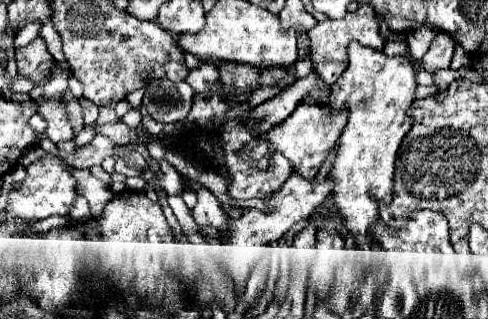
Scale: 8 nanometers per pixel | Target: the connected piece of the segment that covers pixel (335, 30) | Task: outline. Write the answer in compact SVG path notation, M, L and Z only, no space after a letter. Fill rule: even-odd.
M359 5L359 9L355 13L347 13L343 19L339 21L323 21L317 23L317 27L313 27L313 31L309 31L309 39L311 39L311 59L313 59L313 69L321 75L321 79L331 87L341 73L347 69L349 65L349 57L347 57L347 45L351 41L357 41L365 47L373 47L377 51L383 51L385 39L379 33L379 23L377 23L377 15L375 9L371 5Z

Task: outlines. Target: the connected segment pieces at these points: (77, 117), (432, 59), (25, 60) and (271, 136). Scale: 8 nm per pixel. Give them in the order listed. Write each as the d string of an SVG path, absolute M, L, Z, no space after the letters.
M67 91L61 101L65 101L65 109L67 109L67 117L69 117L69 123L71 123L71 129L75 133L79 133L85 125L83 125L83 117L81 117L81 105L79 101L71 95L71 91Z
M439 33L431 45L429 45L429 51L423 55L421 63L423 63L423 69L433 73L433 71L439 71L439 69L447 69L449 63L451 63L451 57L453 57L453 49L455 49L455 43L453 39L449 39L445 33Z
M37 37L33 43L29 43L23 49L15 49L15 59L21 75L29 77L33 85L45 83L49 79L53 69L53 57L49 55L45 41L41 37Z
M301 103L291 115L289 119L285 119L283 123L279 123L277 127L273 127L269 133L265 133L265 141L269 143L269 151L271 153L281 153L285 155L293 169L303 175L305 179L313 179L321 167L321 163L325 161L325 157L329 155L329 151L335 147L337 139L341 137L341 131L347 123L347 111L341 113L331 113L329 107L321 109L319 105L307 105Z

